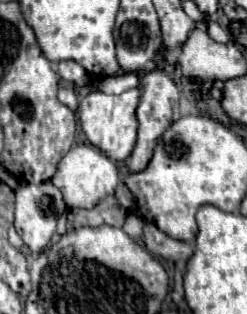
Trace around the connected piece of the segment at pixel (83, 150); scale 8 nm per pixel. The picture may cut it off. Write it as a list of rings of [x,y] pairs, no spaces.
[[[74,145],[58,163],[58,169],[52,177],[52,183],[62,191],[64,201],[66,201],[67,211],[70,209],[88,209],[94,207],[100,199],[104,199],[106,195],[114,195],[120,177],[118,177],[118,169],[114,165],[114,161],[110,161],[106,157],[106,153],[102,153],[98,147],[94,145]]]

